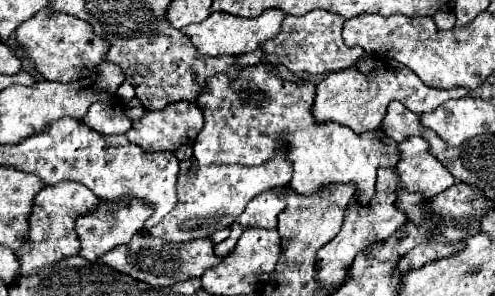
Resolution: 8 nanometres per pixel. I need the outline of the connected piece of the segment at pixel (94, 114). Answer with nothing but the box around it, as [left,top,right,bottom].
[81,102,131,134]

